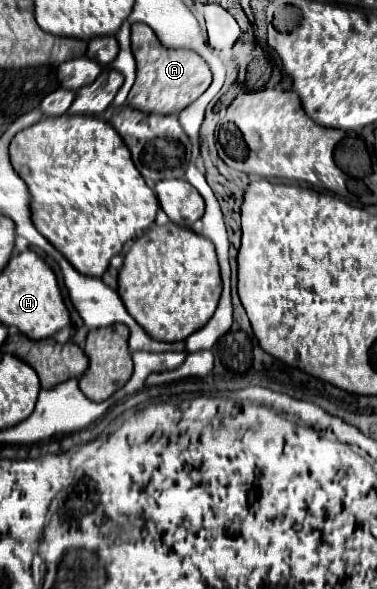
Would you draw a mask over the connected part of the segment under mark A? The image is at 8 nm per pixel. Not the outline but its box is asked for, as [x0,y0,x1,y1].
[127,24,211,114]

